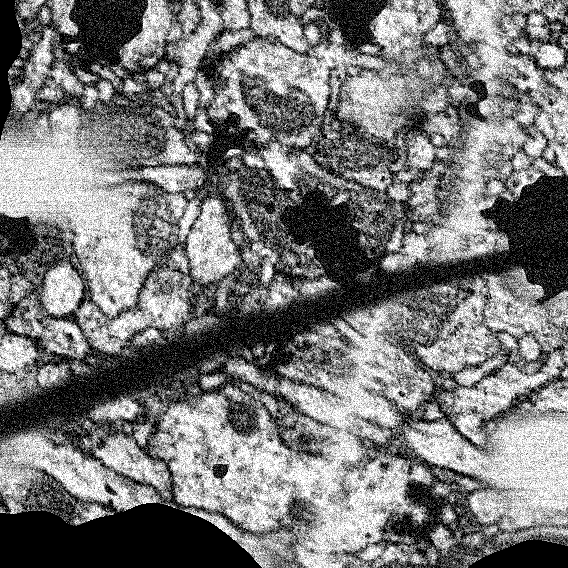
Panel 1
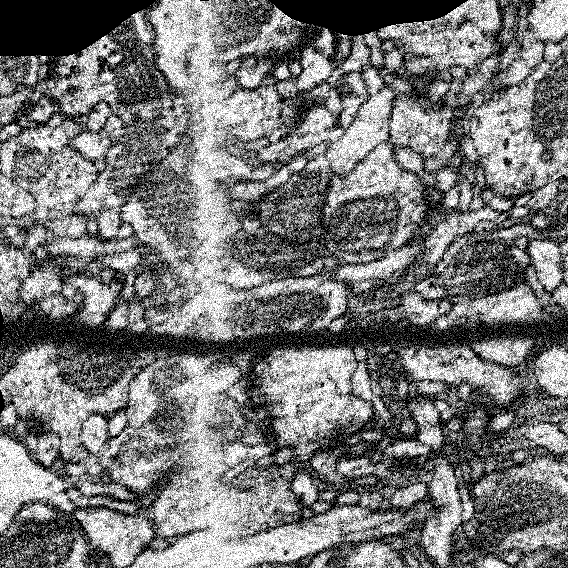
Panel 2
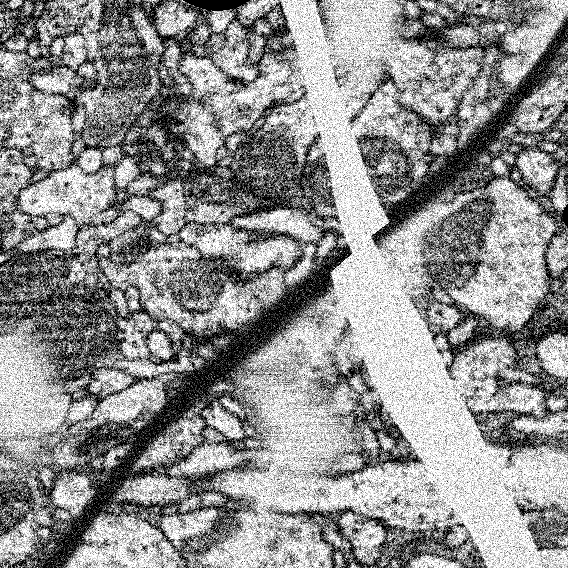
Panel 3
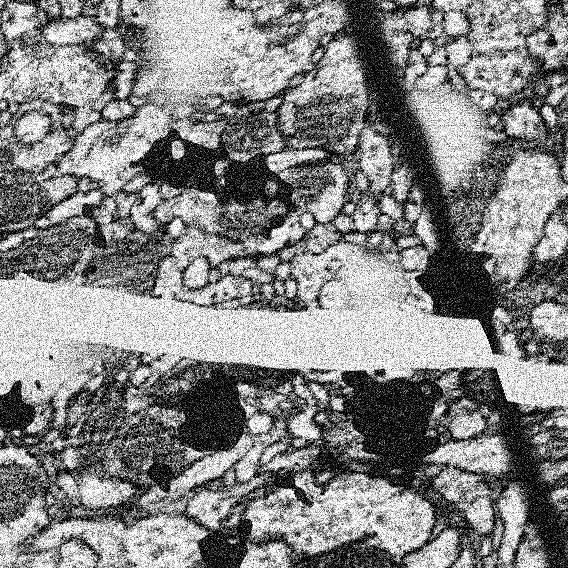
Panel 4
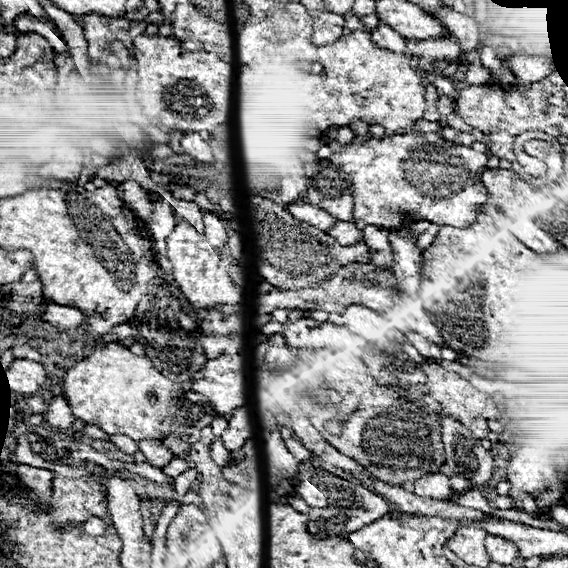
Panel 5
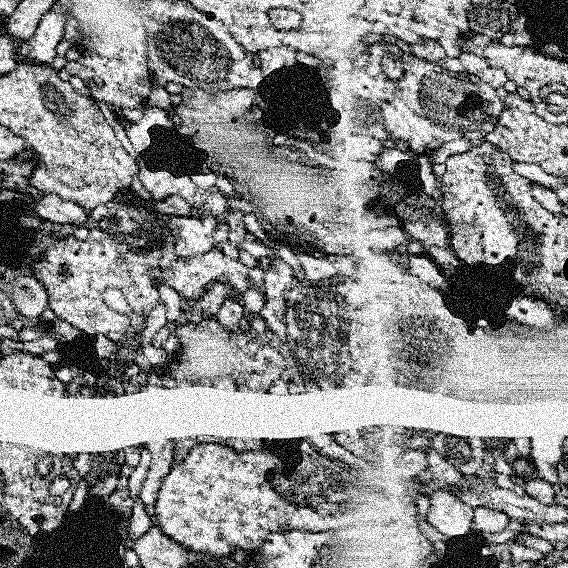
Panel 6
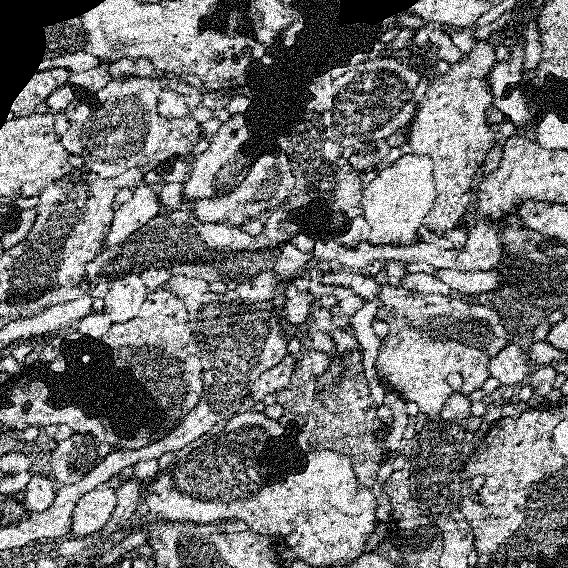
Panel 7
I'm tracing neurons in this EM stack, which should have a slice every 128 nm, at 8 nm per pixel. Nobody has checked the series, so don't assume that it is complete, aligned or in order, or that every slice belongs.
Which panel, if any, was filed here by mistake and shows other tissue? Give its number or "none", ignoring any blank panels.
none

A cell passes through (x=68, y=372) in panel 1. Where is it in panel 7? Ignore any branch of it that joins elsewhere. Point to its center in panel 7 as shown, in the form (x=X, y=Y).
(x=428, y=338)

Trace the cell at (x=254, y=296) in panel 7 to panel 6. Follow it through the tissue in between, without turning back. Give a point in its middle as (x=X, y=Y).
(x=314, y=269)

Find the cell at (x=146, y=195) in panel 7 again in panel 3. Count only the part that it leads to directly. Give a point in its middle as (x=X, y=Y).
(x=243, y=252)

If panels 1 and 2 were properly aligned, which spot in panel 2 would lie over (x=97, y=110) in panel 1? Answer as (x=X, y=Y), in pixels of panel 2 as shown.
(x=522, y=254)

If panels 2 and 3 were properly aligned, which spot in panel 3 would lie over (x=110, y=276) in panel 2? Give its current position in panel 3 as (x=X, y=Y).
(x=89, y=214)

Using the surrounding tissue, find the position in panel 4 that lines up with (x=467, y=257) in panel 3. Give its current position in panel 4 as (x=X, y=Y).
(x=468, y=236)

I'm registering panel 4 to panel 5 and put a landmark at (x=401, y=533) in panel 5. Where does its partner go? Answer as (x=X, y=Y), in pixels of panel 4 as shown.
(x=152, y=538)

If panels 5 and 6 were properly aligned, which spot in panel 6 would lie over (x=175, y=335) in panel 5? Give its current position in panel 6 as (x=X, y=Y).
(x=137, y=231)

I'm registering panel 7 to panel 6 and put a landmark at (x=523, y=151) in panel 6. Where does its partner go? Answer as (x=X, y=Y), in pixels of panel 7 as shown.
(x=35, y=183)

